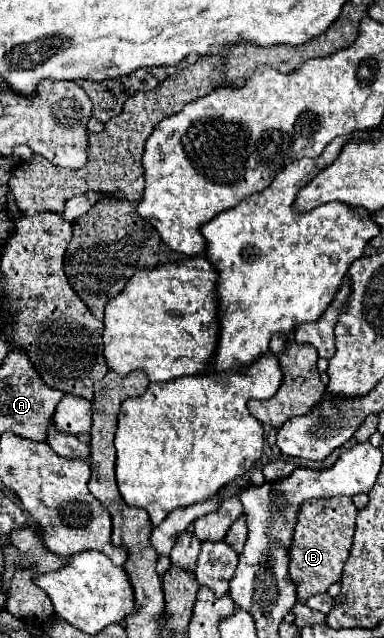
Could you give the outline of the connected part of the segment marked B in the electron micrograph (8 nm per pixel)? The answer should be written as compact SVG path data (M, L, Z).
M335 496L329 500L309 500L299 510L289 564L289 574L293 584L297 586L299 602L305 602L315 594L325 594L333 582L339 582L343 566L351 552L355 518L357 508L349 496Z

